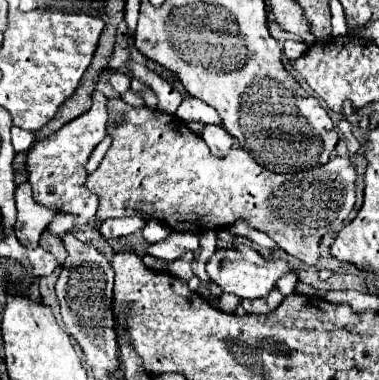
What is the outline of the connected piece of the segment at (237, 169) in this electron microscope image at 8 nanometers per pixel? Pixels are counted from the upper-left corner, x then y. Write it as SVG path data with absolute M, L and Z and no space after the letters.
M114 97L114 99L108 99L106 103L108 107L108 135L112 135L112 145L108 149L108 153L104 155L102 163L98 165L98 169L94 173L90 173L90 177L86 179L86 187L98 195L100 199L100 207L98 207L98 213L96 213L96 219L102 223L106 219L112 219L112 217L132 217L132 215L138 215L142 217L144 221L160 221L164 225L168 225L172 231L180 231L180 233L204 233L204 231L220 231L224 227L230 227L234 225L234 221L238 219L244 219L252 229L258 229L262 233L266 233L268 237L272 237L280 249L284 249L288 255L294 255L296 259L300 259L304 265L312 267L316 261L318 261L318 245L320 245L320 239L328 233L328 231L336 231L336 227L348 217L348 213L352 211L354 203L356 203L356 167L354 163L348 159L348 157L340 157L340 155L334 155L330 157L328 163L324 165L318 165L318 167L312 167L312 169L304 169L300 173L292 173L292 175L278 175L278 173L272 173L268 169L264 169L262 165L258 165L244 149L240 147L232 147L230 153L226 157L214 157L212 151L208 149L208 145L204 143L204 139L200 135L196 135L194 131L188 129L188 125L178 119L176 115L168 115L168 113L162 113L158 109L148 109L148 107L142 107L142 109L136 109L136 107L130 107L126 105L120 97Z

